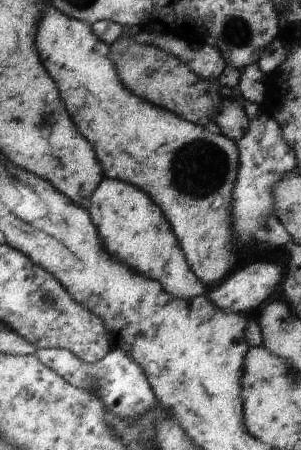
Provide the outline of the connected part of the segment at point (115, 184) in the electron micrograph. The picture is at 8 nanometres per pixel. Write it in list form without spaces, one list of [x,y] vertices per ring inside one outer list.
[[[104,177],[88,201],[90,205],[86,211],[100,234],[103,246],[114,260],[119,259],[134,271],[160,282],[162,289],[175,298],[190,299],[208,292],[189,268],[163,211],[145,191],[128,182]]]

